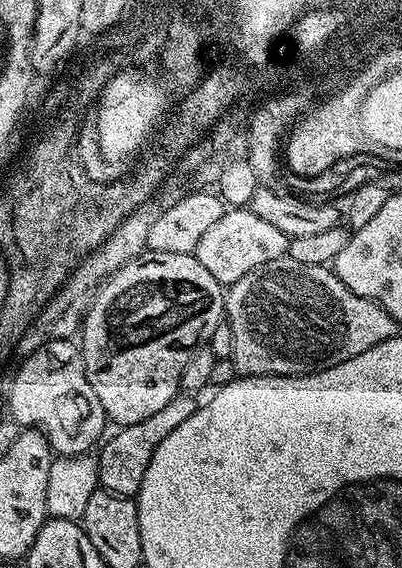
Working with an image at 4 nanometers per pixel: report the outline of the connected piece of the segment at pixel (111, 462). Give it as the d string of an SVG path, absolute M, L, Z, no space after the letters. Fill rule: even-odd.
M180 392L173 400L169 400L169 404L165 404L165 408L153 412L153 416L137 420L137 424L118 427L114 431L116 434L102 443L103 451L97 454L100 487L110 494L138 495L141 480L145 480L145 468L149 468L149 460L153 460L153 452L157 452L157 444L161 444L161 440L165 440L165 436L169 436L177 424L185 424L185 420L189 420L189 416L193 416L197 409L197 402L191 398L194 397L190 393Z

